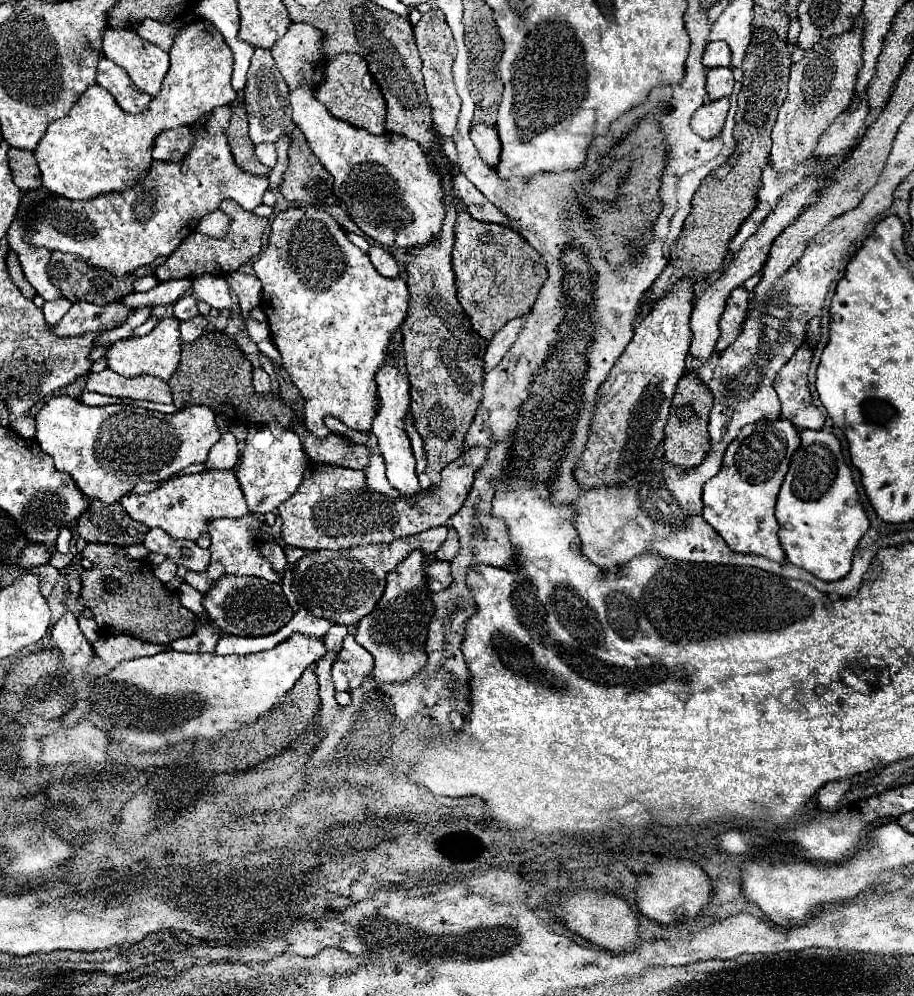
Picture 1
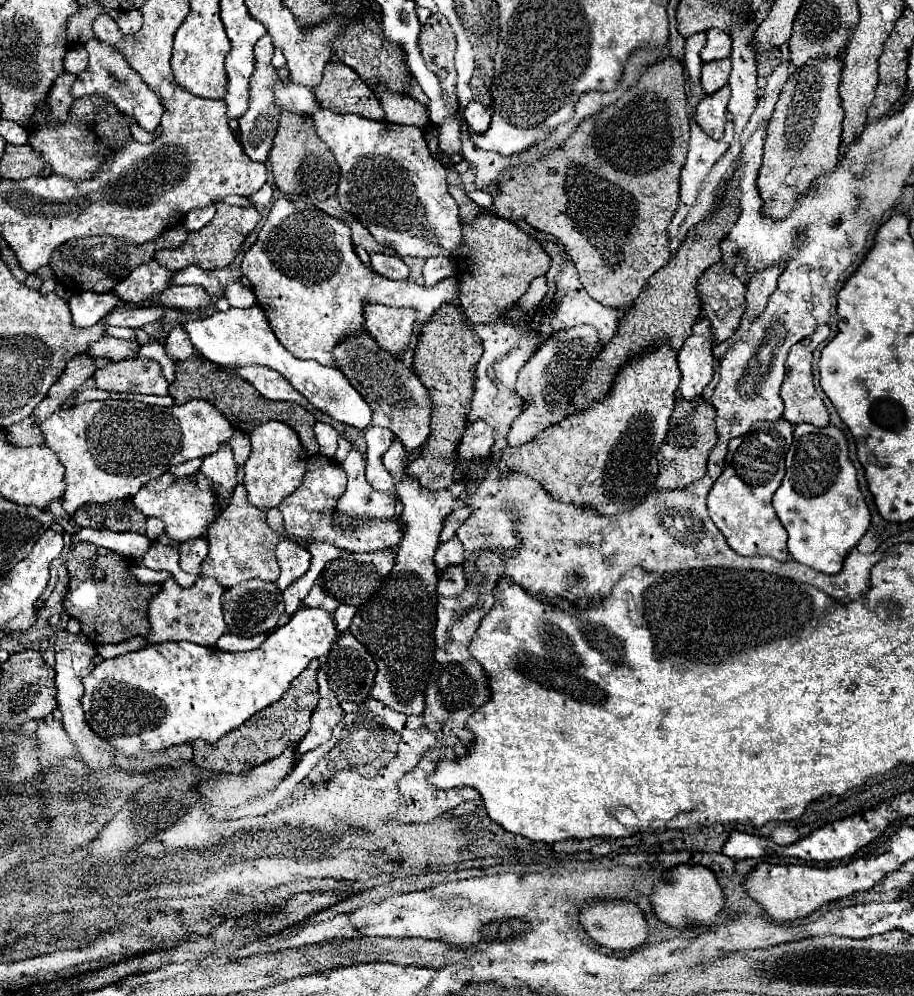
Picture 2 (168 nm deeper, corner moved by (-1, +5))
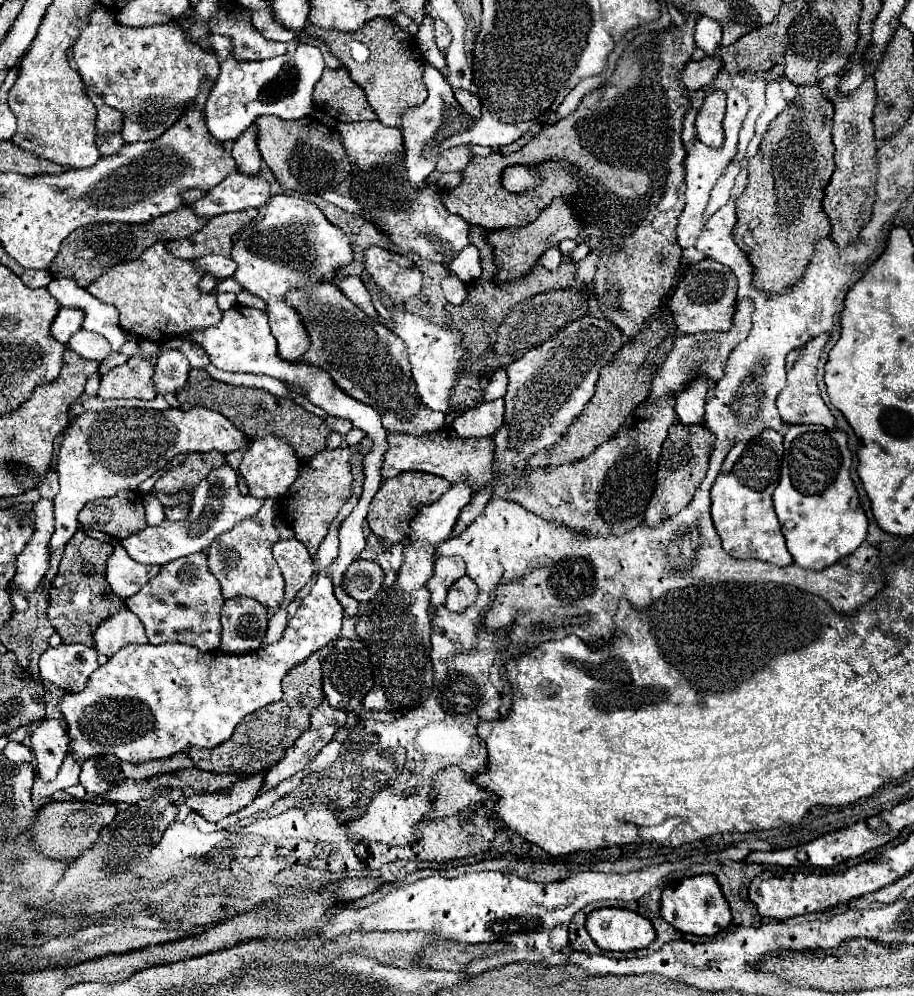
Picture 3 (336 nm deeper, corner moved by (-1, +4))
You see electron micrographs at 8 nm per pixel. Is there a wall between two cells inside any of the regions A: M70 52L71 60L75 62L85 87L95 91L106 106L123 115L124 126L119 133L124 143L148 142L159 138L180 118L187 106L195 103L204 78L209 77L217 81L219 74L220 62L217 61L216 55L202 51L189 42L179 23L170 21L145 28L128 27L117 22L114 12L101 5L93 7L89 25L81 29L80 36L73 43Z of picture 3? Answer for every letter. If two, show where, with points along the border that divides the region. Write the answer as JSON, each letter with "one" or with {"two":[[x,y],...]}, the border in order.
{"A":"one"}

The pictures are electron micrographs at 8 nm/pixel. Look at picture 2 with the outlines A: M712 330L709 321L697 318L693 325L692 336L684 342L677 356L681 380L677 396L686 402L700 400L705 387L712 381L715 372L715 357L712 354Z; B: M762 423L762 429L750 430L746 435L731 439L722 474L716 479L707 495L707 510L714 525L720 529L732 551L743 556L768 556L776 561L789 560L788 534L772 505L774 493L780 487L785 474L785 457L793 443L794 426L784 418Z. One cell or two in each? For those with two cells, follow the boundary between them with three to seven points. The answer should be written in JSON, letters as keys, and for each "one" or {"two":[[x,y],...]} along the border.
{"A":"one","B":"one"}

